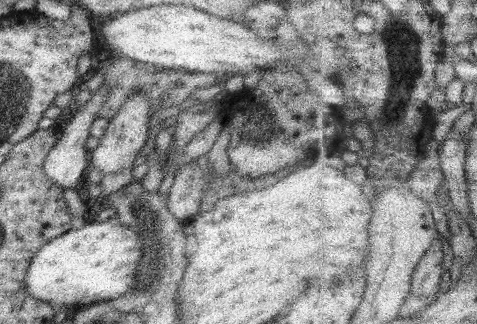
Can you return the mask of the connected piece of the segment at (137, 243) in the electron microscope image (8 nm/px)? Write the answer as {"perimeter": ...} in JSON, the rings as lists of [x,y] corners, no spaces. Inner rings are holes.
{"perimeter":[[[112,219],[85,223],[80,229],[68,230],[64,235],[51,239],[34,254],[25,277],[26,289],[32,302],[47,301],[50,305],[63,303],[80,307],[116,299],[133,291],[142,256],[143,239],[133,227],[120,221],[114,223]]]}

